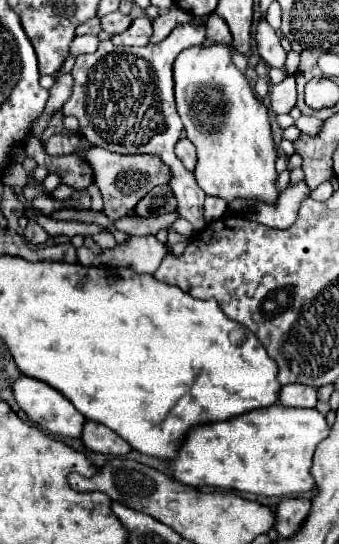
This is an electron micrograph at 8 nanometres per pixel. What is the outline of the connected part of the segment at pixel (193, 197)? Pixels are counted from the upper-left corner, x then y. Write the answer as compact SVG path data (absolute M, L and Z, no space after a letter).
M201 18L203 24L197 24L197 20L191 20L187 24L181 24L175 28L163 42L159 44L147 44L143 48L125 48L125 46L115 46L111 40L105 40L99 44L99 50L93 54L81 54L77 56L77 62L73 66L73 94L71 98L63 104L63 114L65 116L75 116L81 126L81 134L99 148L107 148L117 154L155 154L159 156L173 172L173 180L169 182L179 206L177 212L187 218L193 226L195 232L203 230L205 220L203 220L203 200L205 192L195 184L193 172L185 170L179 158L175 156L173 148L177 140L181 138L183 132L183 122L179 120L179 114L175 110L175 96L173 96L173 62L179 56L181 50L191 48L191 46L203 46L205 42L205 18Z

